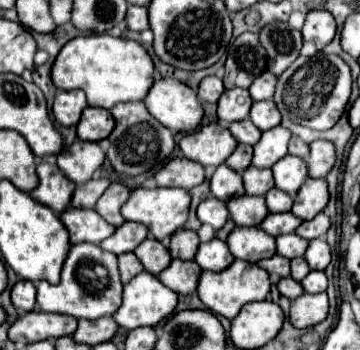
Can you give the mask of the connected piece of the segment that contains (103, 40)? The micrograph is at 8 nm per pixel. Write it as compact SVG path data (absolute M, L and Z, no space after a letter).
M90 34L70 40L58 54L52 80L62 90L82 88L88 104L110 110L118 102L144 100L154 82L154 64L150 54L134 40L114 38L110 34Z

